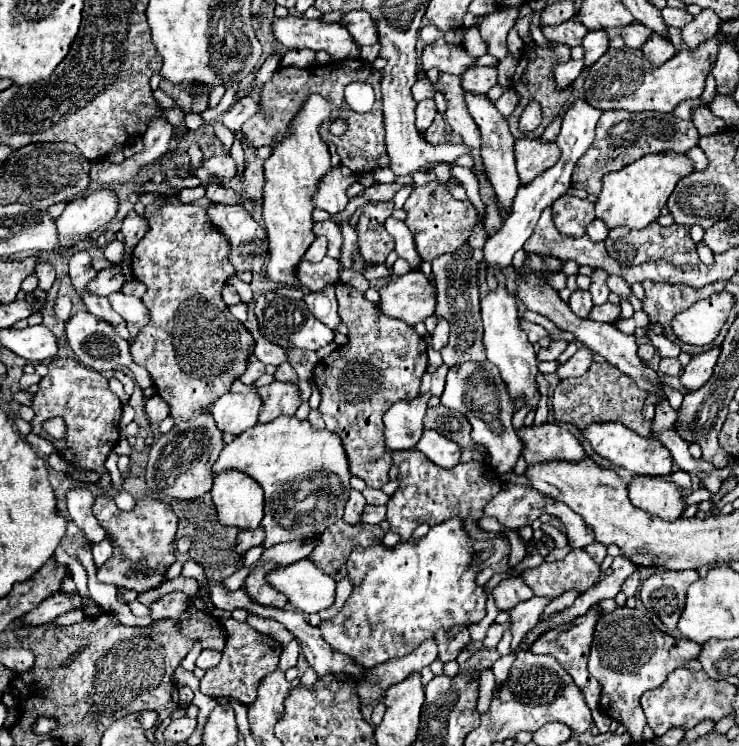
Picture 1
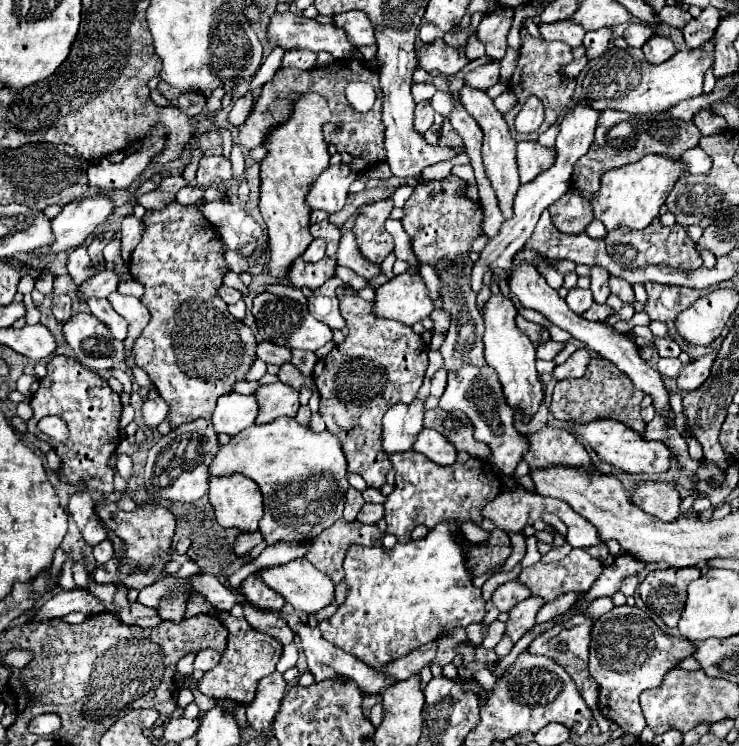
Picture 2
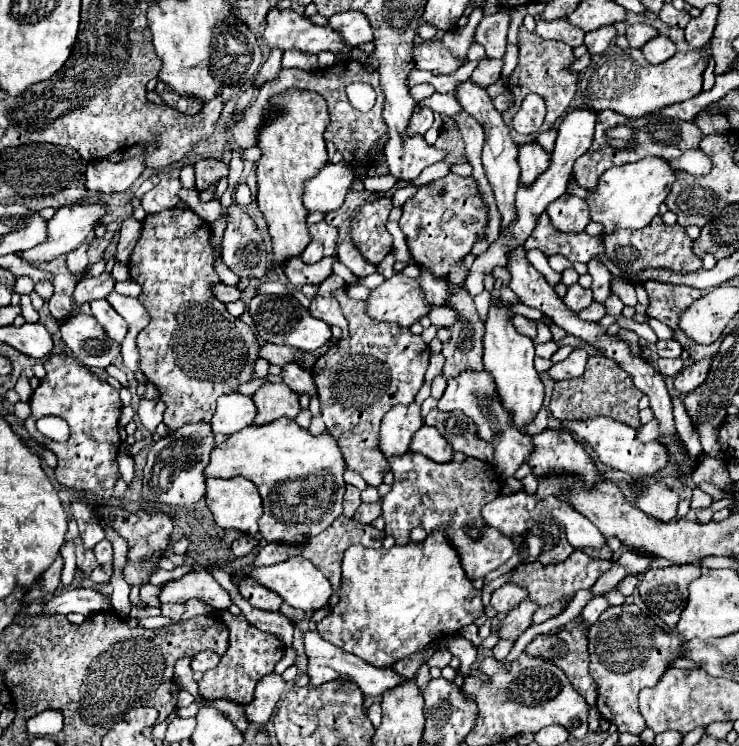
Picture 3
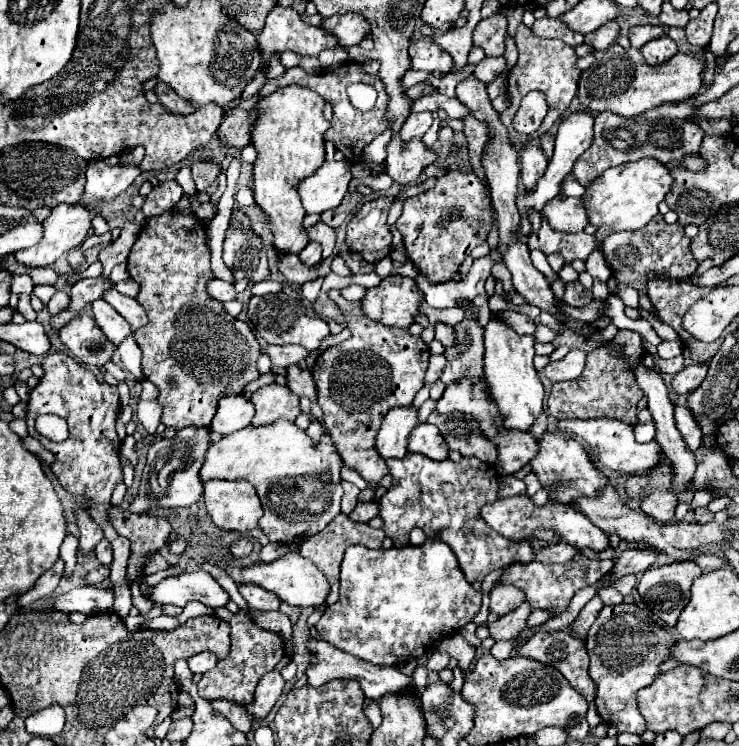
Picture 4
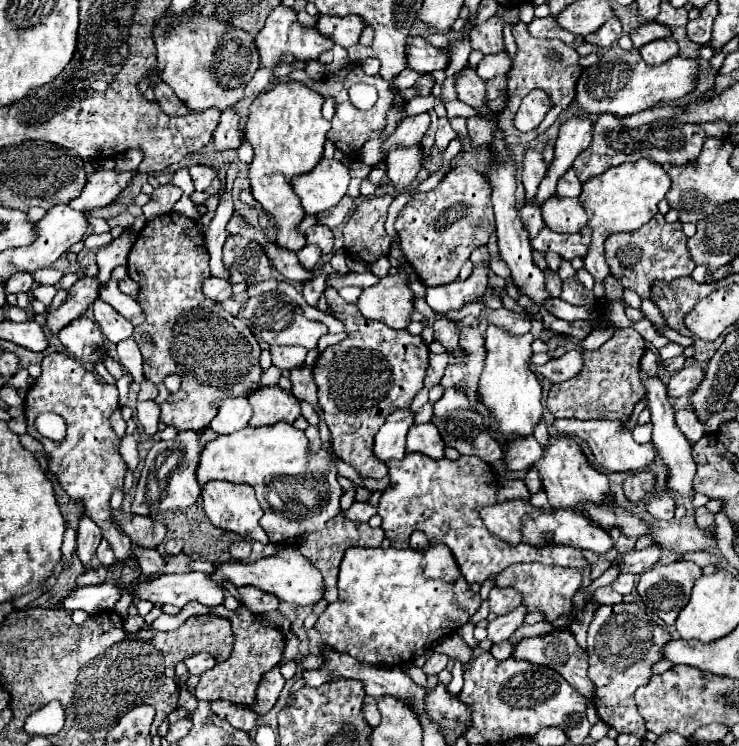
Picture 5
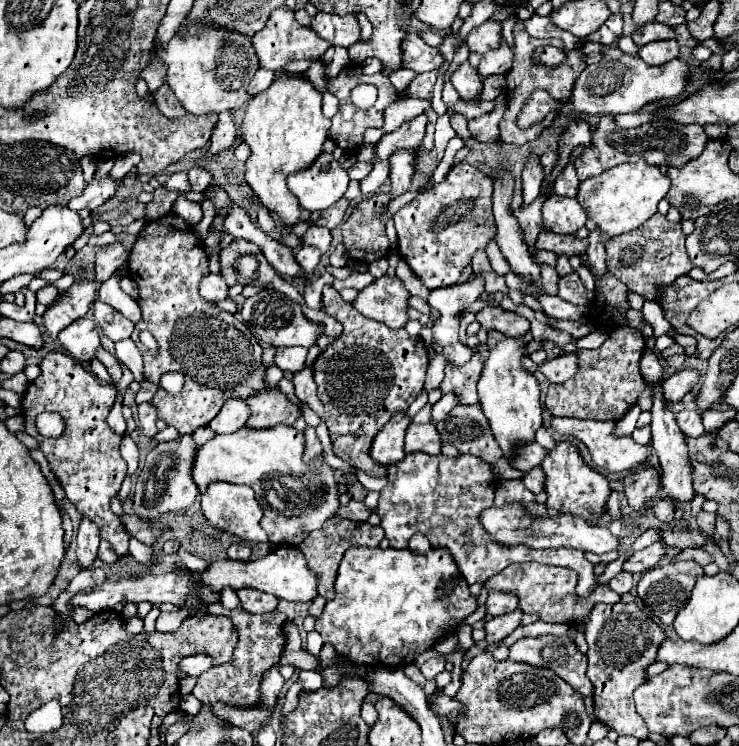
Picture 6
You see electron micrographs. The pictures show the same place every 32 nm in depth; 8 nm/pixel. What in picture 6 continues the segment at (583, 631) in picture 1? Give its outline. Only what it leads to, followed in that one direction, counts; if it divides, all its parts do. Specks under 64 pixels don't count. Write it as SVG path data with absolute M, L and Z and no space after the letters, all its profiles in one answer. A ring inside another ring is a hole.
M558 636L520 638L510 646L510 660L532 664L538 668L552 668L560 674L576 692L592 696L592 684L586 676L588 658L576 650L574 642Z

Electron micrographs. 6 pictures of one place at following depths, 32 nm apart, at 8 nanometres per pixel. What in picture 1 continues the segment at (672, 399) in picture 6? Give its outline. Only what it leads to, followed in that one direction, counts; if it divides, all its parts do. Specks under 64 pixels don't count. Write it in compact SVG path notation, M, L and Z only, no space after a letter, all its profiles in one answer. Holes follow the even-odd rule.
M714 346L712 350L704 352L704 354L698 354L690 360L688 366L684 366L682 374L680 374L680 384L684 390L698 390L700 386L706 384L706 380L712 376L712 368L718 360L718 354L720 354L720 348Z

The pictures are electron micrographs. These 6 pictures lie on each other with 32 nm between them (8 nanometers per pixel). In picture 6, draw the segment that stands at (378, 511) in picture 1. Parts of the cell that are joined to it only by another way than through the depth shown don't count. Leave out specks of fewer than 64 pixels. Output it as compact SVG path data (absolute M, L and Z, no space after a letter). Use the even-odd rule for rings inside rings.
M350 500L346 506L340 506L340 508L338 508L336 516L340 516L340 518L348 518L348 520L356 520L356 522L364 522L364 520L368 520L370 512L372 512L372 510L368 510L362 502L354 502L354 500Z

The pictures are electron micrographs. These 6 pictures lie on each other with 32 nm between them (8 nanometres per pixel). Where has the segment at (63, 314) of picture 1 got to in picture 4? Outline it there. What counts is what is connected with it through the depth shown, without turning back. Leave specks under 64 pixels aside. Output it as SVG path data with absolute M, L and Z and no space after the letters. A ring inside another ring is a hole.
M56 291L54 296L51 298L50 302L48 303L48 310L49 312L54 315L60 312L62 308L66 308L68 306L68 302L70 301L70 297L67 293L63 291Z

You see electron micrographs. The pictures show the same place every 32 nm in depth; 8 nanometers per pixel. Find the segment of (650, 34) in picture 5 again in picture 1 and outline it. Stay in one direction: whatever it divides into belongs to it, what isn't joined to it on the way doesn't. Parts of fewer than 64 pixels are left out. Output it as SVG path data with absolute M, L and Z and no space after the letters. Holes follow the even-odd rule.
M632 22L632 24L628 24L628 26L624 28L622 38L624 38L626 46L630 46L630 48L642 48L642 44L648 40L650 34L652 34L650 28L646 28L646 26L640 24L640 22Z

